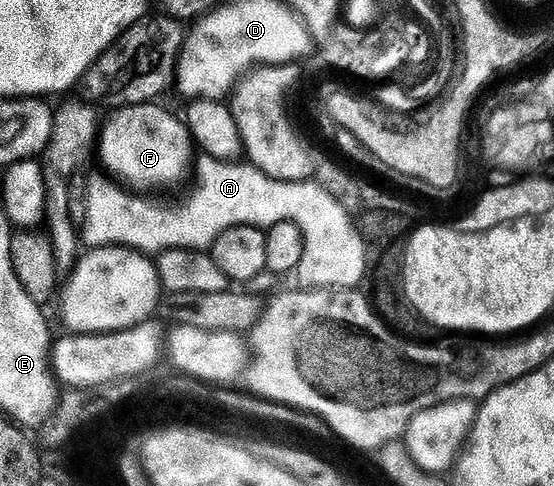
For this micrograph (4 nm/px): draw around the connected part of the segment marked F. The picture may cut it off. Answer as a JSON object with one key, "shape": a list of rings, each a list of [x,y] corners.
{"shape":[[[150,102],[118,107],[117,113],[99,128],[99,156],[101,152],[104,171],[133,190],[153,192],[156,188],[169,188],[188,174],[189,167],[191,172],[195,164],[195,145],[184,119],[176,120],[159,105]]]}

